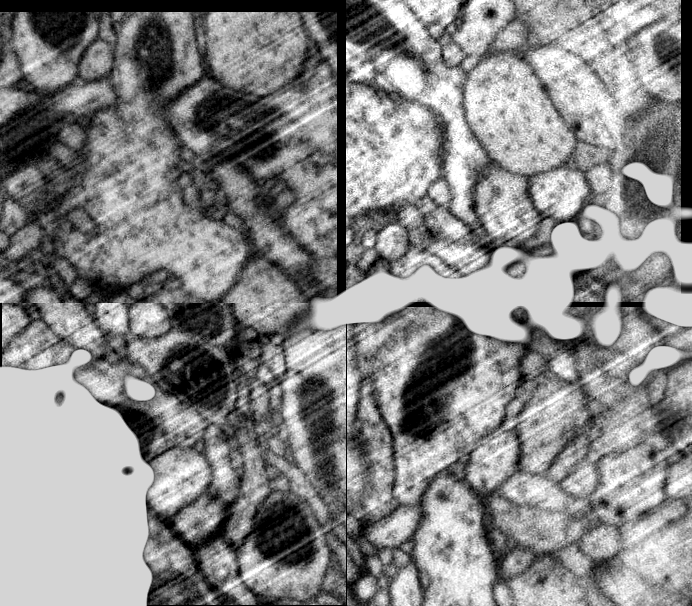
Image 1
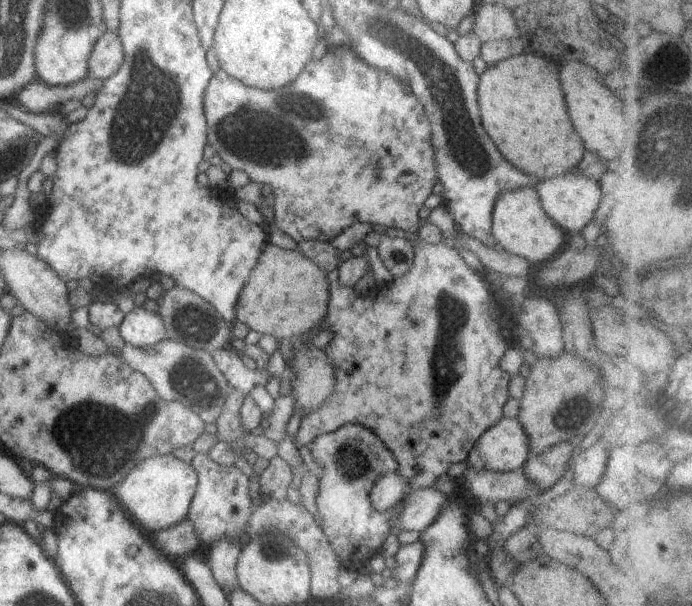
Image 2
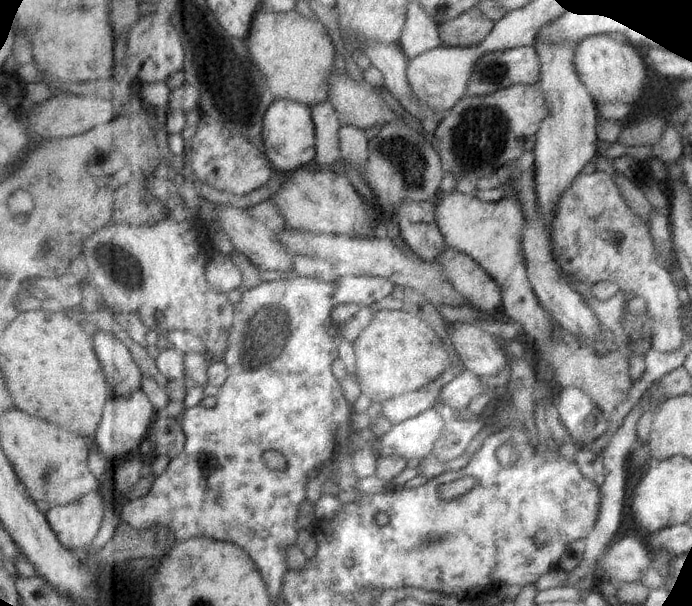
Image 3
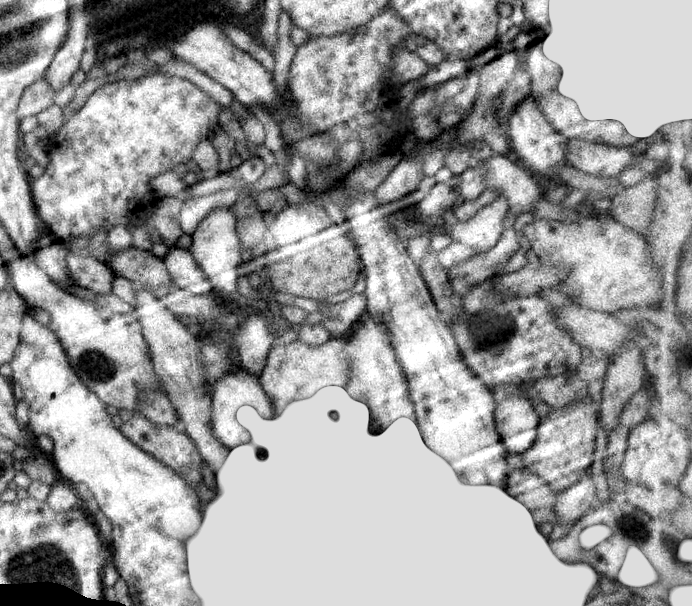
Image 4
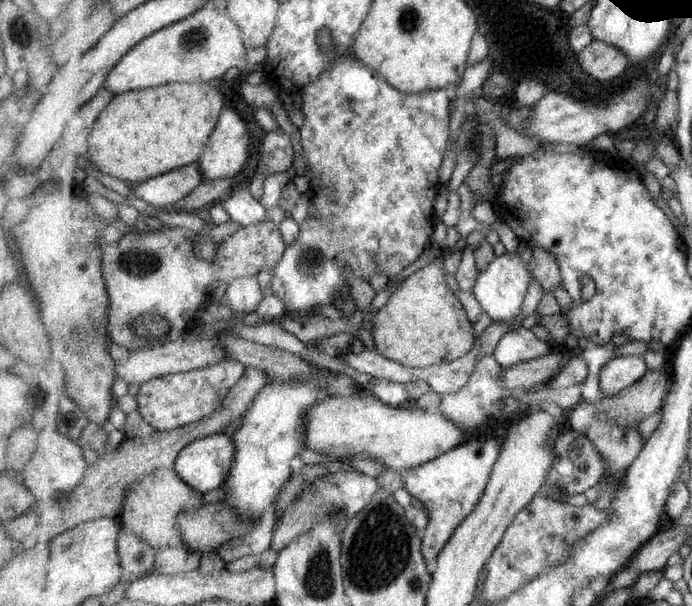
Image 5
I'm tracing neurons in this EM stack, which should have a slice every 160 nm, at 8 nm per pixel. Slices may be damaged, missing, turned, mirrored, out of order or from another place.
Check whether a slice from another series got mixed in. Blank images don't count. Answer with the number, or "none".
none

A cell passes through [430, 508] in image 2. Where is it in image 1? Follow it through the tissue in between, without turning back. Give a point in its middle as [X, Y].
[400, 527]

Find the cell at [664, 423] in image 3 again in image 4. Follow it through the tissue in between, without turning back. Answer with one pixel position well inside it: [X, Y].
[0, 322]

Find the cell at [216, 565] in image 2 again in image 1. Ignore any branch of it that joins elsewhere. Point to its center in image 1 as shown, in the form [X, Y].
[256, 486]

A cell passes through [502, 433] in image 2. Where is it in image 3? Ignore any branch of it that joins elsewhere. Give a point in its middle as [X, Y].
[288, 138]

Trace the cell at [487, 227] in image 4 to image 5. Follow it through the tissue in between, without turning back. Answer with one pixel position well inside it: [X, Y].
[243, 295]

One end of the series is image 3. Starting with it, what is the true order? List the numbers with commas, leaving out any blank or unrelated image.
3, 5, 4, 1, 2

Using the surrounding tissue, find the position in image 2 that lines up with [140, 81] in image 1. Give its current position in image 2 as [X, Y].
[149, 69]

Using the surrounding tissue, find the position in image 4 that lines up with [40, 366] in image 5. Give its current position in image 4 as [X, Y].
[680, 343]

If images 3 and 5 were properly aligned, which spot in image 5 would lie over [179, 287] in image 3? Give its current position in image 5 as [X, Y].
[207, 270]

